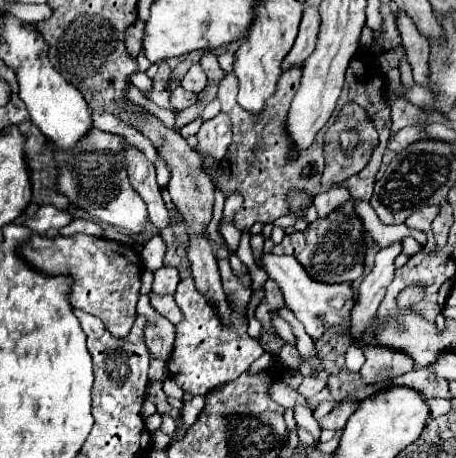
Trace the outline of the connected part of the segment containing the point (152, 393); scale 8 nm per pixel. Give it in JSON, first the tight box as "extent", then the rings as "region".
{"extent":[146,381,180,422],"region":[[[152,381],[147,387],[146,397],[156,405],[159,413],[166,412],[178,422],[180,420],[180,411],[167,402],[167,396],[163,391],[162,384],[162,381]]]}

